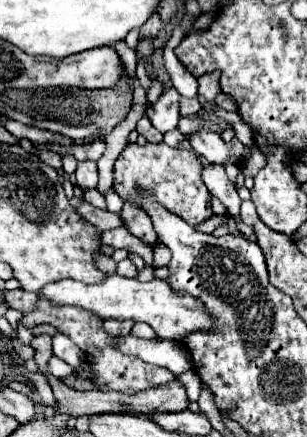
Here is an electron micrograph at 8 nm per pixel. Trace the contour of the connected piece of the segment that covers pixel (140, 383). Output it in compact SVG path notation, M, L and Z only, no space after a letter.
M41 299L41 303L37 305L37 311L31 311L29 315L25 315L25 325L27 327L35 327L39 323L49 323L55 325L61 333L65 333L67 337L71 337L89 357L89 365L95 371L95 383L99 389L103 391L123 391L123 393L137 393L149 387L157 387L163 383L169 383L175 379L175 375L169 369L157 367L157 365L149 365L137 357L125 357L121 353L117 353L117 349L113 345L109 345L109 337L103 331L103 321L101 319L93 319L93 315L89 315L89 311L81 311L79 307L53 307L51 303L45 303L45 299Z

